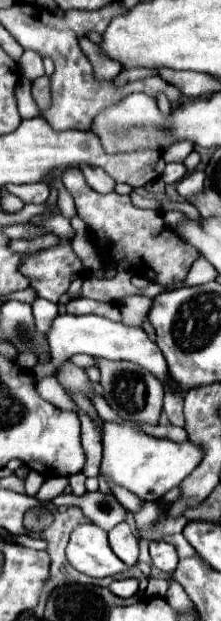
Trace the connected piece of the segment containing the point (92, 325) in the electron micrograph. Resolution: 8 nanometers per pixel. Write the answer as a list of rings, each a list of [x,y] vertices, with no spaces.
[[[58,314],[52,320],[52,326],[48,330],[48,342],[50,342],[51,361],[45,365],[36,364],[31,370],[37,383],[46,376],[52,375],[58,368],[58,364],[62,364],[62,360],[68,360],[74,354],[90,354],[90,356],[106,358],[106,360],[128,360],[128,362],[134,362],[142,368],[148,368],[148,372],[154,374],[162,382],[162,386],[164,386],[164,412],[174,426],[184,428],[184,414],[182,414],[184,392],[180,392],[176,386],[170,386],[172,378],[168,372],[168,364],[166,364],[160,348],[156,346],[156,342],[152,342],[142,328],[132,328],[132,326],[126,326],[122,322],[112,322],[102,316]]]

